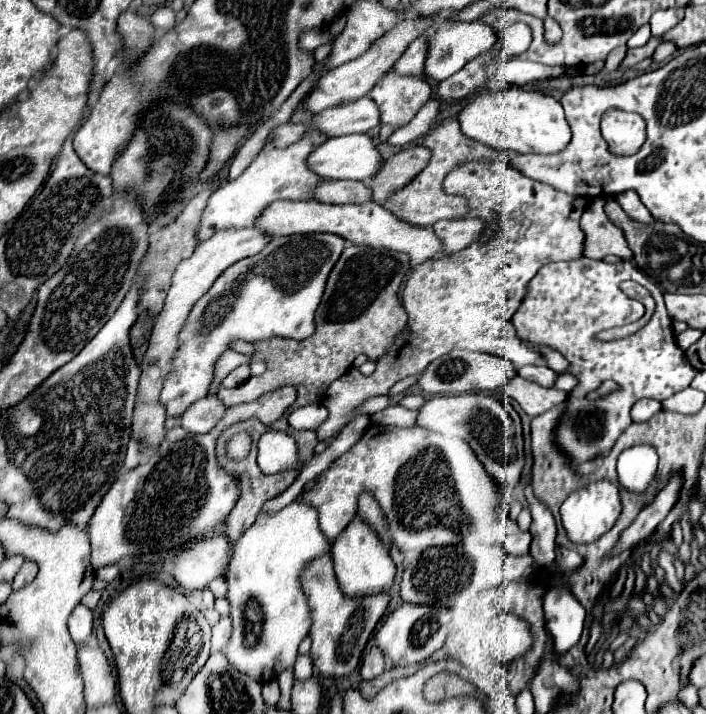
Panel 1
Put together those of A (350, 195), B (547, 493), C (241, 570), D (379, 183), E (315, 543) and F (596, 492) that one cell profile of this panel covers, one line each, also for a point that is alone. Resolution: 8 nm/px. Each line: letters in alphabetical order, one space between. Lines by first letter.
A
B
C E
D
F

